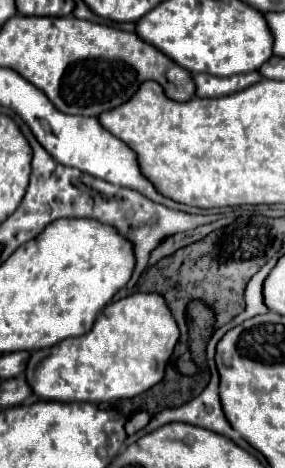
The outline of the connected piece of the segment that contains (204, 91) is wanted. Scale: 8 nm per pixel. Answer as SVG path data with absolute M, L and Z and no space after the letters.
M247 72L247 74L229 76L229 78L219 78L219 76L211 76L211 74L195 74L193 76L195 96L199 96L199 98L227 96L227 94L239 92L259 80L261 80L259 72Z

